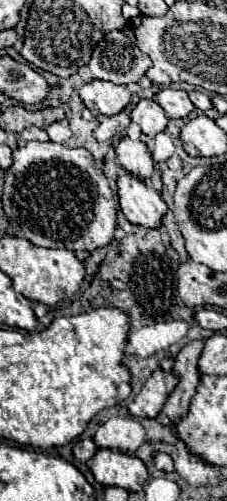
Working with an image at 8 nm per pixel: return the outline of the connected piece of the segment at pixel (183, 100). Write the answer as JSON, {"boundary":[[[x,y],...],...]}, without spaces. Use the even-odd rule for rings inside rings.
{"boundary":[[[161,89],[155,95],[155,101],[165,109],[167,117],[173,119],[187,119],[195,111],[195,105],[191,103],[189,95],[181,89]]]}

